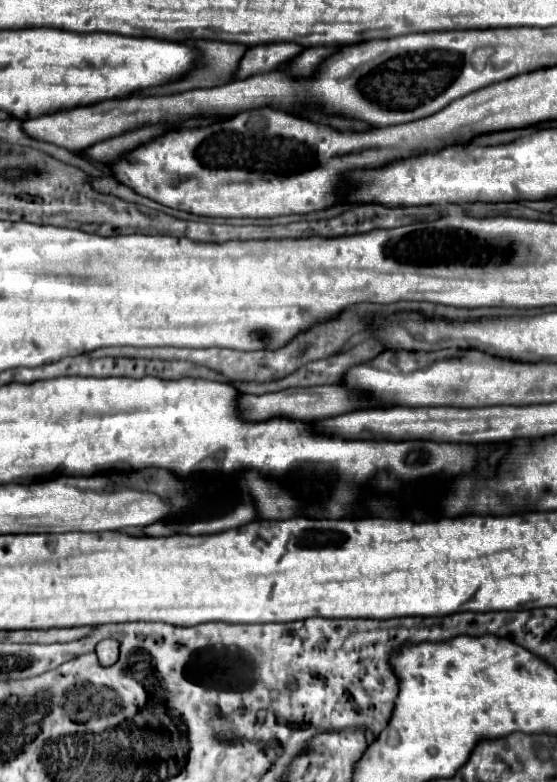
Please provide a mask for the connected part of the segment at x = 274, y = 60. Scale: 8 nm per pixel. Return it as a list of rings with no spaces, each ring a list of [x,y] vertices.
[[[290,43],[256,45],[256,47],[248,49],[246,55],[242,57],[240,69],[238,69],[238,77],[246,79],[250,75],[274,71],[280,63],[284,63],[286,59],[290,59],[290,57],[294,57],[298,53],[302,53],[302,47],[300,45],[290,45]]]

